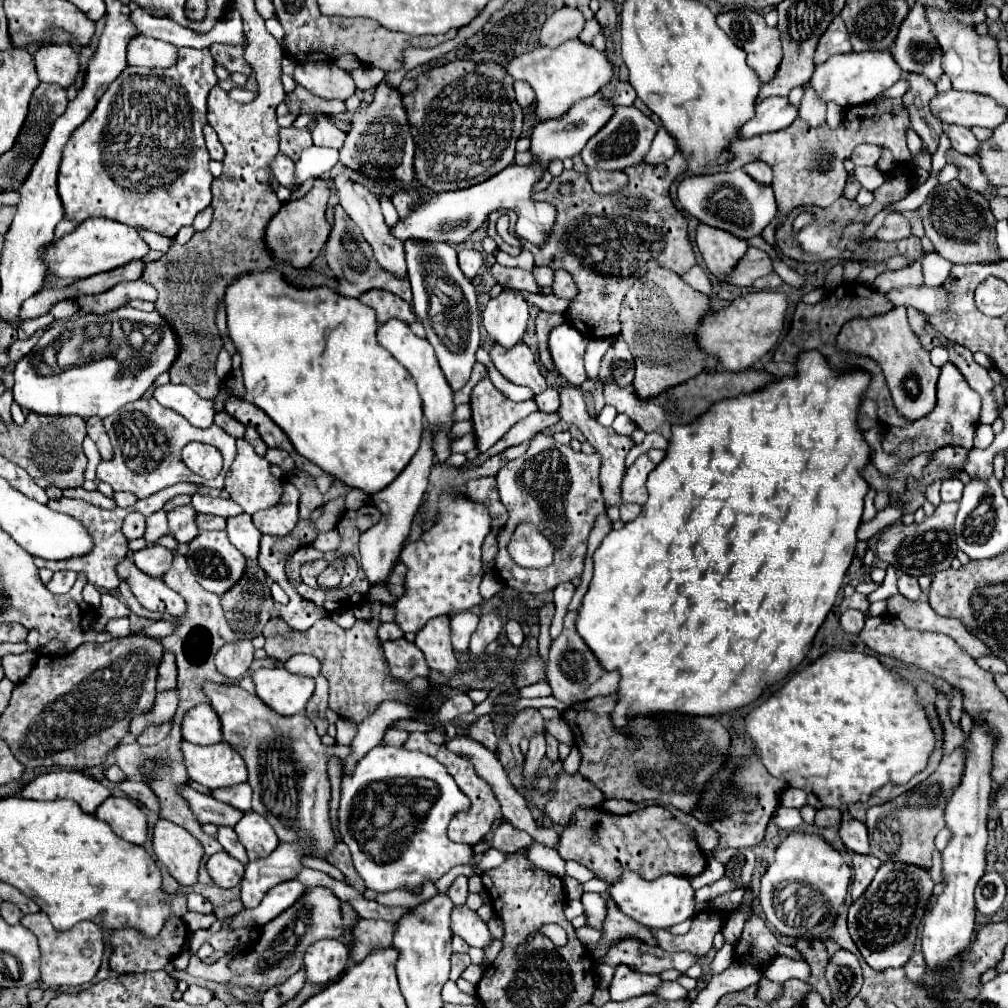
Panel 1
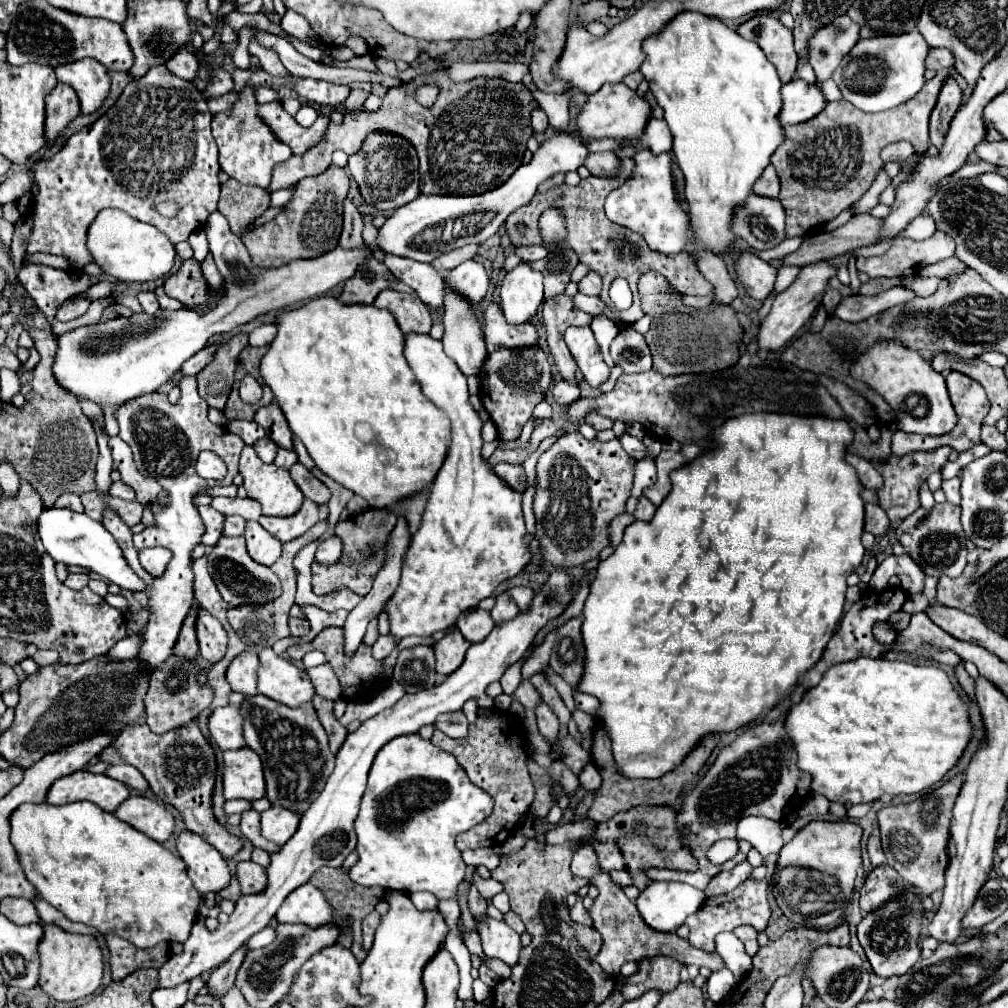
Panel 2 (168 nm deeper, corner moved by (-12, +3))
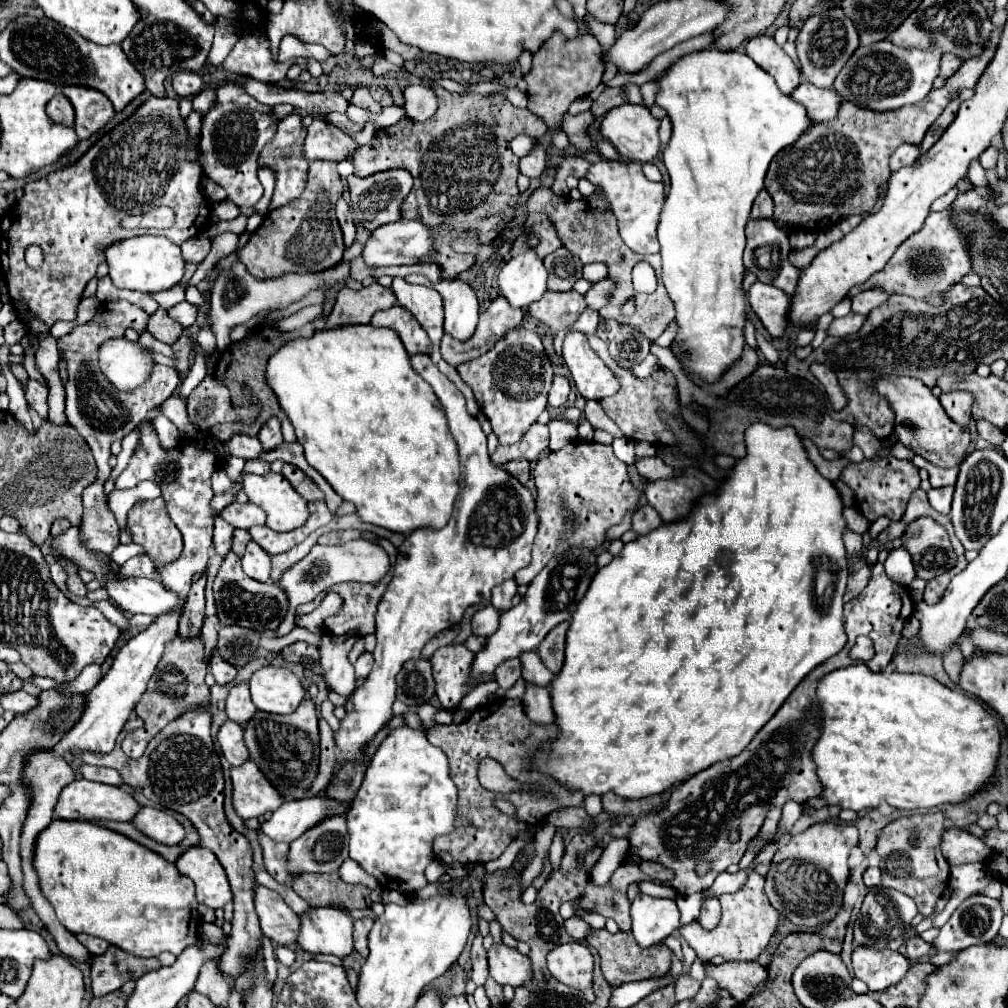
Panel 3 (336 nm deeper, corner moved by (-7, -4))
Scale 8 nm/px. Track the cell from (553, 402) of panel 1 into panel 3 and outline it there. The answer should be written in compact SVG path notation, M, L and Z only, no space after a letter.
M555 375L555 377L553 377L553 387L551 387L551 391L549 391L549 405L551 405L551 407L563 407L563 405L567 403L569 391L571 391L571 387L569 387L567 377Z

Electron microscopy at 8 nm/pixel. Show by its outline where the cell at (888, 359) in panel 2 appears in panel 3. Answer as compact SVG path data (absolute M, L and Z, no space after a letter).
M889 375L887 379L883 377L875 379L871 387L875 387L875 391L883 395L883 399L887 399L889 407L895 411L895 433L905 447L913 449L917 455L925 457L933 465L939 465L945 469L951 469L963 463L971 443L969 431L963 431L957 423L953 423L947 417L939 399L931 393L931 389L923 381L913 377Z

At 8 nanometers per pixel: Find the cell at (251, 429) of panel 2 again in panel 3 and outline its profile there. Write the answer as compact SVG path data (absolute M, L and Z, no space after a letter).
M233 435L227 443L223 443L227 455L235 455L241 459L257 459L261 455L261 443L257 437L249 435Z

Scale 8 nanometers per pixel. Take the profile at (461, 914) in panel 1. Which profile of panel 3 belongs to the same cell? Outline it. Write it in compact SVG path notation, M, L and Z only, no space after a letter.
M505 943L491 945L489 955L489 973L501 985L525 985L531 979L531 963L527 955L521 955L515 947Z

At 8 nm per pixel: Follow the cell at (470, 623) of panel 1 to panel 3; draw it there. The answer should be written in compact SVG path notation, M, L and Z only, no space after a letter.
M487 605L485 609L477 611L471 619L471 631L477 637L491 637L499 625L499 613L493 609L493 605Z

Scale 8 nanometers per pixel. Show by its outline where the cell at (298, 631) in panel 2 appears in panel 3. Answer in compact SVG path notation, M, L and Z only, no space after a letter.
M297 641L297 643L283 649L283 657L293 663L301 663L301 657L311 657L313 661L319 661L319 651L317 651L317 647L309 645L309 643Z

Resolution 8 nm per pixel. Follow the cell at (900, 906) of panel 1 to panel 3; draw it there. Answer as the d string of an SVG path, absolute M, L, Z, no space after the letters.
M857 947L853 951L853 973L857 979L865 981L871 991L885 991L887 987L899 983L909 971L909 959L897 951L875 951L871 947Z

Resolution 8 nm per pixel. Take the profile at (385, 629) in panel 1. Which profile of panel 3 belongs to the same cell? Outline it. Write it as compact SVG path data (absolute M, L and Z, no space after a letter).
M363 653L355 663L355 677L367 677L371 673L371 667L373 667L373 655Z

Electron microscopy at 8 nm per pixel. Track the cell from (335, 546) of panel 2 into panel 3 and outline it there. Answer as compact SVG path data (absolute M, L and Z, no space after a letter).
M359 539L359 541L349 541L349 543L343 543L343 545L335 545L335 547L315 545L307 557L303 557L299 563L295 563L289 571L283 573L281 587L287 591L289 607L295 609L301 603L313 601L319 593L327 591L335 583L343 583L343 581L375 583L387 571L389 571L389 557L387 557L385 549L379 547L379 543Z

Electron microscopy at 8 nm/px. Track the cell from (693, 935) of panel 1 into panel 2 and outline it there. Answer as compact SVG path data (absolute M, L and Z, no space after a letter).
M748 878L746 882L742 882L736 890L716 896L712 900L704 902L704 910L694 912L692 916L688 916L688 926L690 926L690 936L688 942L704 952L714 952L714 938L720 932L726 930L734 930L738 926L752 926L756 932L762 932L768 926L770 920L770 904L768 904L768 880L754 880Z

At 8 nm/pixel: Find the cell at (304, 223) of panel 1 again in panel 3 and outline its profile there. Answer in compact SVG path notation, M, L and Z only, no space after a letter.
M315 161L309 165L307 187L295 201L273 209L265 215L263 225L251 235L249 243L239 251L239 259L255 277L267 279L287 271L317 273L337 265L343 259L343 235L335 219L335 203L343 193L341 177L333 161Z

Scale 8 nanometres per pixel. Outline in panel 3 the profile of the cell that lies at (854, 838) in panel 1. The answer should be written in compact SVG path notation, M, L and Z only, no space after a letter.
M867 867L865 873L863 873L863 879L865 879L867 887L879 885L881 883L881 871L879 871L879 867Z

